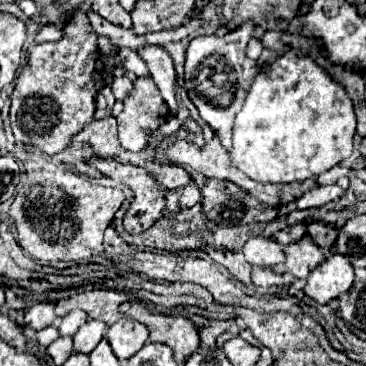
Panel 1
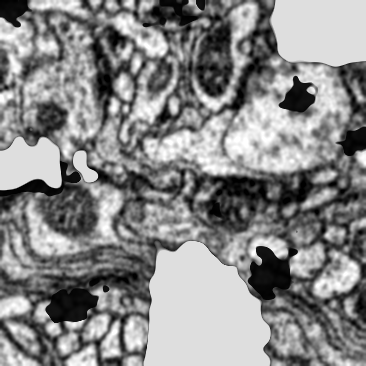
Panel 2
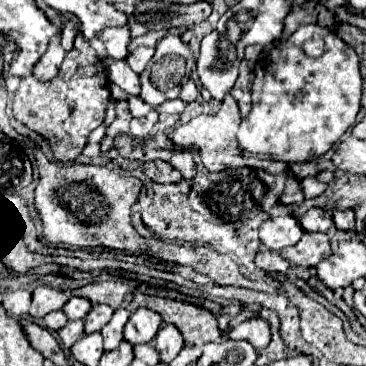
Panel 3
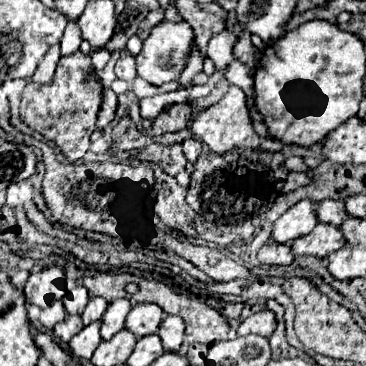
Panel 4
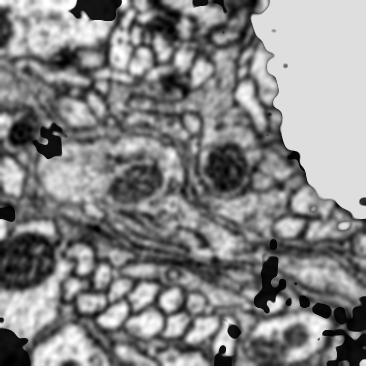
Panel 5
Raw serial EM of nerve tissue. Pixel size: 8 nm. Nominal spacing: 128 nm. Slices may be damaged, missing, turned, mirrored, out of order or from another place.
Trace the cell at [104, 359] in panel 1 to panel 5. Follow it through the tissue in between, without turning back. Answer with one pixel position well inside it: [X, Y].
[143, 297]

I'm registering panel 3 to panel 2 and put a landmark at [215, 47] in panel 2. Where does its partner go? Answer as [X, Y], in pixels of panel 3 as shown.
[220, 49]

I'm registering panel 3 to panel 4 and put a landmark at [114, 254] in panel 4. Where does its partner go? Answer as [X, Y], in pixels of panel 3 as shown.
[120, 258]

